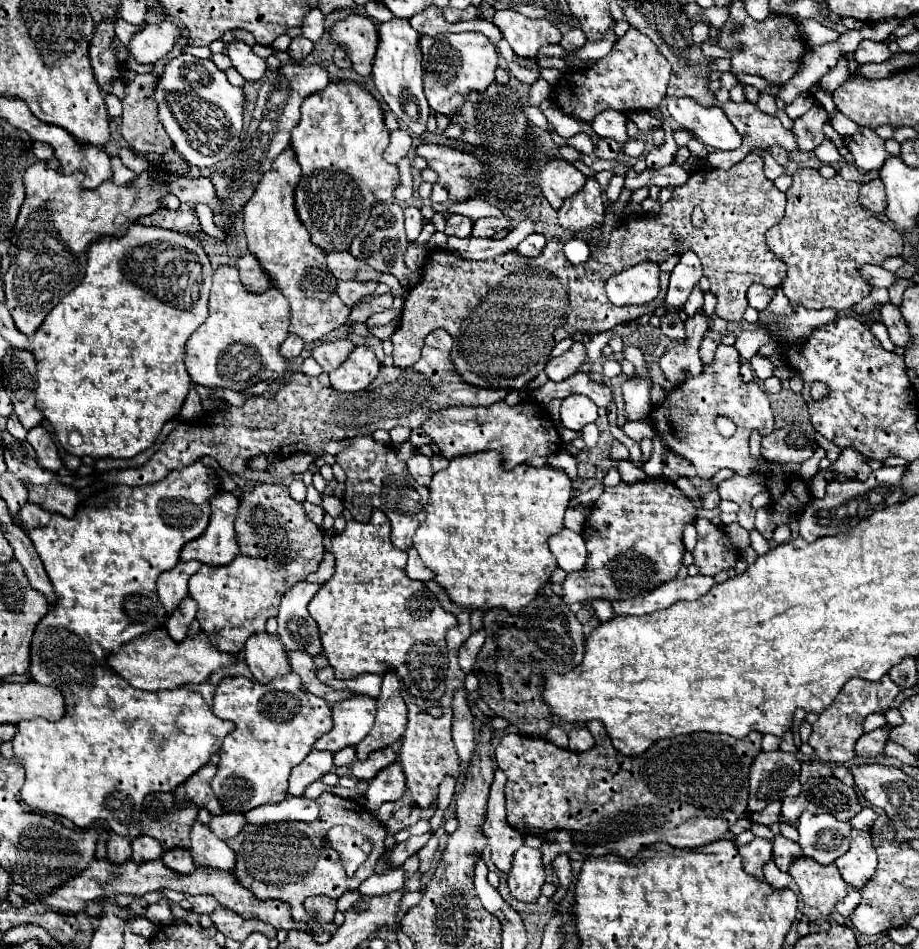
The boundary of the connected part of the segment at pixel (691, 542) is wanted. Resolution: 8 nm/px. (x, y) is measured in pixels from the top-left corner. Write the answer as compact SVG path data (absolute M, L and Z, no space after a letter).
M685 525L685 527L683 527L683 543L685 543L685 549L687 549L687 551L693 551L693 549L695 549L695 543L697 543L695 525Z

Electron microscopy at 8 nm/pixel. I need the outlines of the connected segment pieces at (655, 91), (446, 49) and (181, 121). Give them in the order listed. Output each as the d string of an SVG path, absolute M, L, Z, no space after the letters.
M629 29L625 37L621 37L613 45L611 53L599 59L591 69L565 73L555 87L555 101L565 115L575 117L581 123L591 123L595 115L607 109L615 109L621 113L649 111L657 109L667 95L669 75L671 65L655 47L655 43L647 35Z
M449 33L449 35L421 35L419 47L423 53L423 83L429 107L445 117L461 111L469 93L485 91L495 81L497 51L483 33Z
M189 53L171 59L161 73L155 101L159 103L159 121L173 139L175 151L189 165L215 167L239 147L245 93L241 87L233 87L211 59L197 59Z

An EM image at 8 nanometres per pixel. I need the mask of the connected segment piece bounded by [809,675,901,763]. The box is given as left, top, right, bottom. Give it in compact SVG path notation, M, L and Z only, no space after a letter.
M885 675L877 683L867 683L863 679L849 679L839 695L833 699L833 703L819 715L819 719L811 725L811 737L809 745L815 749L815 755L821 761L831 763L845 763L855 757L855 743L863 735L863 719L871 713L883 713L889 709L889 705L899 695L899 687Z

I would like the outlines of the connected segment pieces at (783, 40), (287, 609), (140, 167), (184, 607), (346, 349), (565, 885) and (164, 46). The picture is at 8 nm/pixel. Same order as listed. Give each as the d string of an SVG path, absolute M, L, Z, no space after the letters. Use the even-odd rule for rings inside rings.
M733 1L731 3L731 19L729 23L721 29L719 33L719 45L727 47L731 51L731 65L733 73L749 73L749 75L759 75L767 81L773 83L787 83L799 69L799 61L805 53L805 45L799 39L799 29L793 17L789 15L771 15L765 21L755 21L747 15L743 1ZM733 25L743 25L739 33L733 33Z
M303 581L293 585L283 595L279 605L279 615L277 615L277 621L279 621L277 633L287 649L301 649L309 655L321 653L319 629L307 611L307 603L313 599L319 587L321 585Z
M121 149L119 157L121 157L123 165L125 165L125 167L129 167L131 171L135 171L137 175L139 175L139 173L143 173L143 171L147 169L147 165L149 165L145 157L137 157L137 155L133 155L129 149Z
M191 597L183 599L181 605L175 609L175 613L167 621L167 633L173 641L183 641L185 639L187 629L195 619L195 613L197 613L197 603Z
M337 339L333 343L319 343L313 347L313 359L323 367L325 373L335 371L341 363L345 363L345 357L351 355L355 343L349 339Z
M561 855L559 859L555 859L555 861L553 861L553 869L555 869L555 873L557 873L557 875L559 875L559 879L561 879L559 889L557 889L557 893L553 895L553 901L555 901L555 903L559 903L559 901L565 897L565 893L567 893L567 889L569 889L571 881L573 881L573 873L571 873L569 857L567 857L567 855Z
M165 21L159 25L145 25L143 31L137 33L131 41L131 55L139 63L157 63L173 49L179 37L181 29L173 21Z

